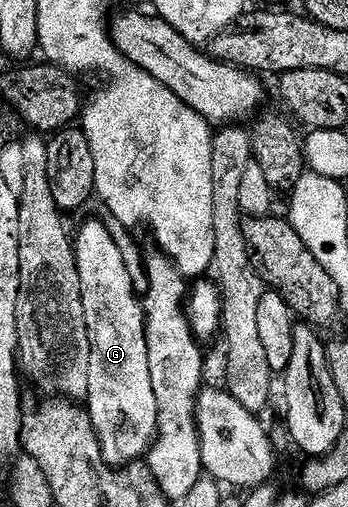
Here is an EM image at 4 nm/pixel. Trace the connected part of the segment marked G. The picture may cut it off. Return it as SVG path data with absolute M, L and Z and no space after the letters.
M85 221L79 233L74 233L73 243L89 338L89 390L85 409L91 416L104 462L124 466L146 457L159 430L157 396L149 378L143 305L137 292L135 296L136 281L127 269L128 257L123 256L118 242L101 221Z

